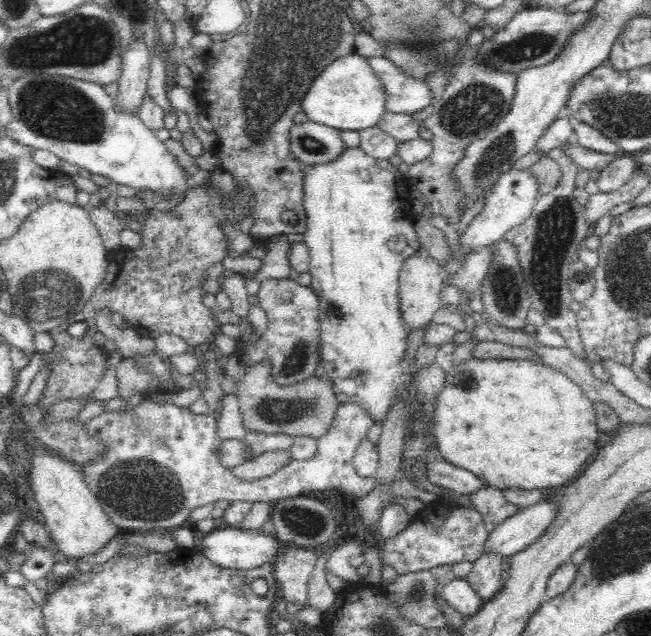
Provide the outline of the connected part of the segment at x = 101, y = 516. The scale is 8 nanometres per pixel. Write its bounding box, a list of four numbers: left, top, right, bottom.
[29,448,122,561]

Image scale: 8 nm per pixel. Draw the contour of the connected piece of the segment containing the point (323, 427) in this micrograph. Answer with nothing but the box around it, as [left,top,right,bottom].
[235,359,340,440]

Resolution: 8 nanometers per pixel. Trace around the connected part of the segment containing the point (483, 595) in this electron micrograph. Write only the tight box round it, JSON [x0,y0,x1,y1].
[466,553,504,602]

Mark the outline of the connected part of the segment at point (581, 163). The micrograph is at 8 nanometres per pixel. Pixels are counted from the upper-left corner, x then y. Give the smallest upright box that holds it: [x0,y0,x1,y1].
[561,135,622,172]

